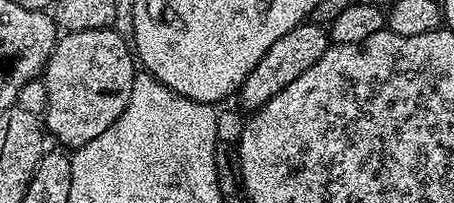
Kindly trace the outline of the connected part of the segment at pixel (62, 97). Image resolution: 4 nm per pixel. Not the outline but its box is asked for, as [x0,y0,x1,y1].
[43,27,135,150]

